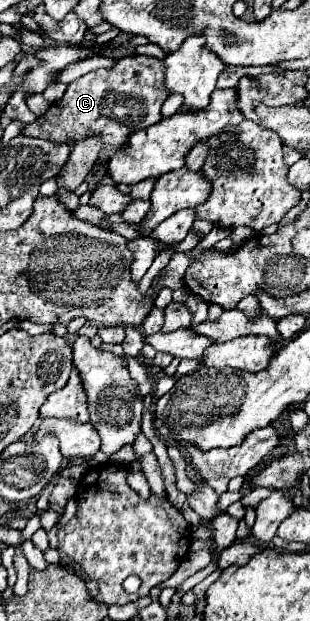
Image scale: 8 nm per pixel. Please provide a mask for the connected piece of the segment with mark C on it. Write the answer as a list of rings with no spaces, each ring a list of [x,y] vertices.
[[[125,56],[117,60],[111,70],[101,68],[71,82],[63,100],[27,124],[23,134],[51,142],[69,142],[71,138],[79,140],[93,134],[103,136],[103,154],[99,154],[99,160],[107,162],[111,154],[127,142],[131,132],[161,120],[161,104],[165,100],[167,92],[163,90],[163,66],[159,66],[159,60],[151,56]]]

